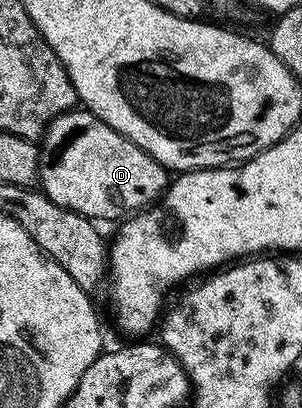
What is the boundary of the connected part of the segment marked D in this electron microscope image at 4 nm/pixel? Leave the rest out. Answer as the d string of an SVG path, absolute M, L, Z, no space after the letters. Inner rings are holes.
M82 107L54 117L37 148L38 184L44 195L53 203L99 223L118 222L155 204L169 184L168 170L157 159Z

